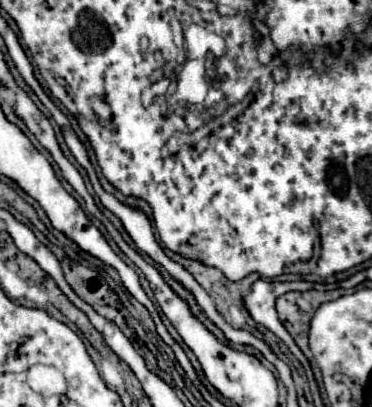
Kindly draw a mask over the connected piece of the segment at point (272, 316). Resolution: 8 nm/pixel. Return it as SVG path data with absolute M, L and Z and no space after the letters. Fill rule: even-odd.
M256 280L254 284L252 284L252 288L250 288L250 292L242 298L242 302L244 302L244 308L250 312L250 316L258 322L258 324L262 324L262 326L266 326L268 330L272 330L288 348L290 348L290 352L298 358L298 362L304 366L304 372L306 372L306 376L308 378L314 378L312 376L312 370L310 370L310 362L306 360L306 356L298 350L298 346L296 346L296 342L292 340L292 336L286 332L286 328L282 326L282 322L278 320L278 316L276 316L276 310L274 310L274 302L276 302L276 298L278 296L282 296L282 294L286 294L286 292L290 292L290 290L312 290L314 288L314 284L312 282L304 282L304 280L300 280L300 282L266 282L266 280Z

